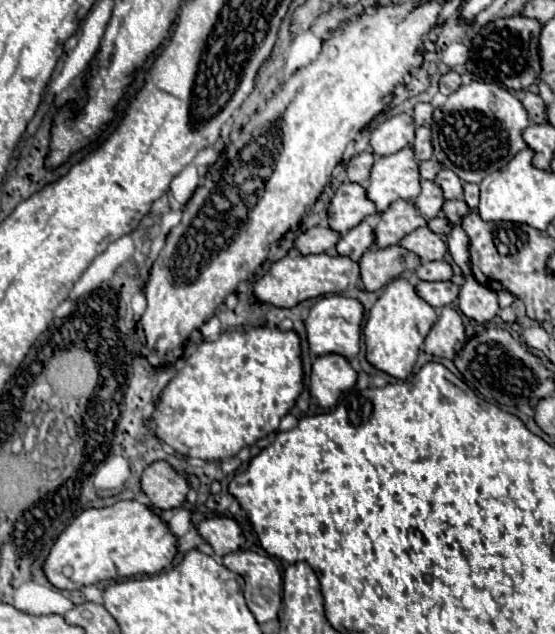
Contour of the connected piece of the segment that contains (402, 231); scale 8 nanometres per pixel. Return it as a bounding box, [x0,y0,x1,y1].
[374,200,426,248]

